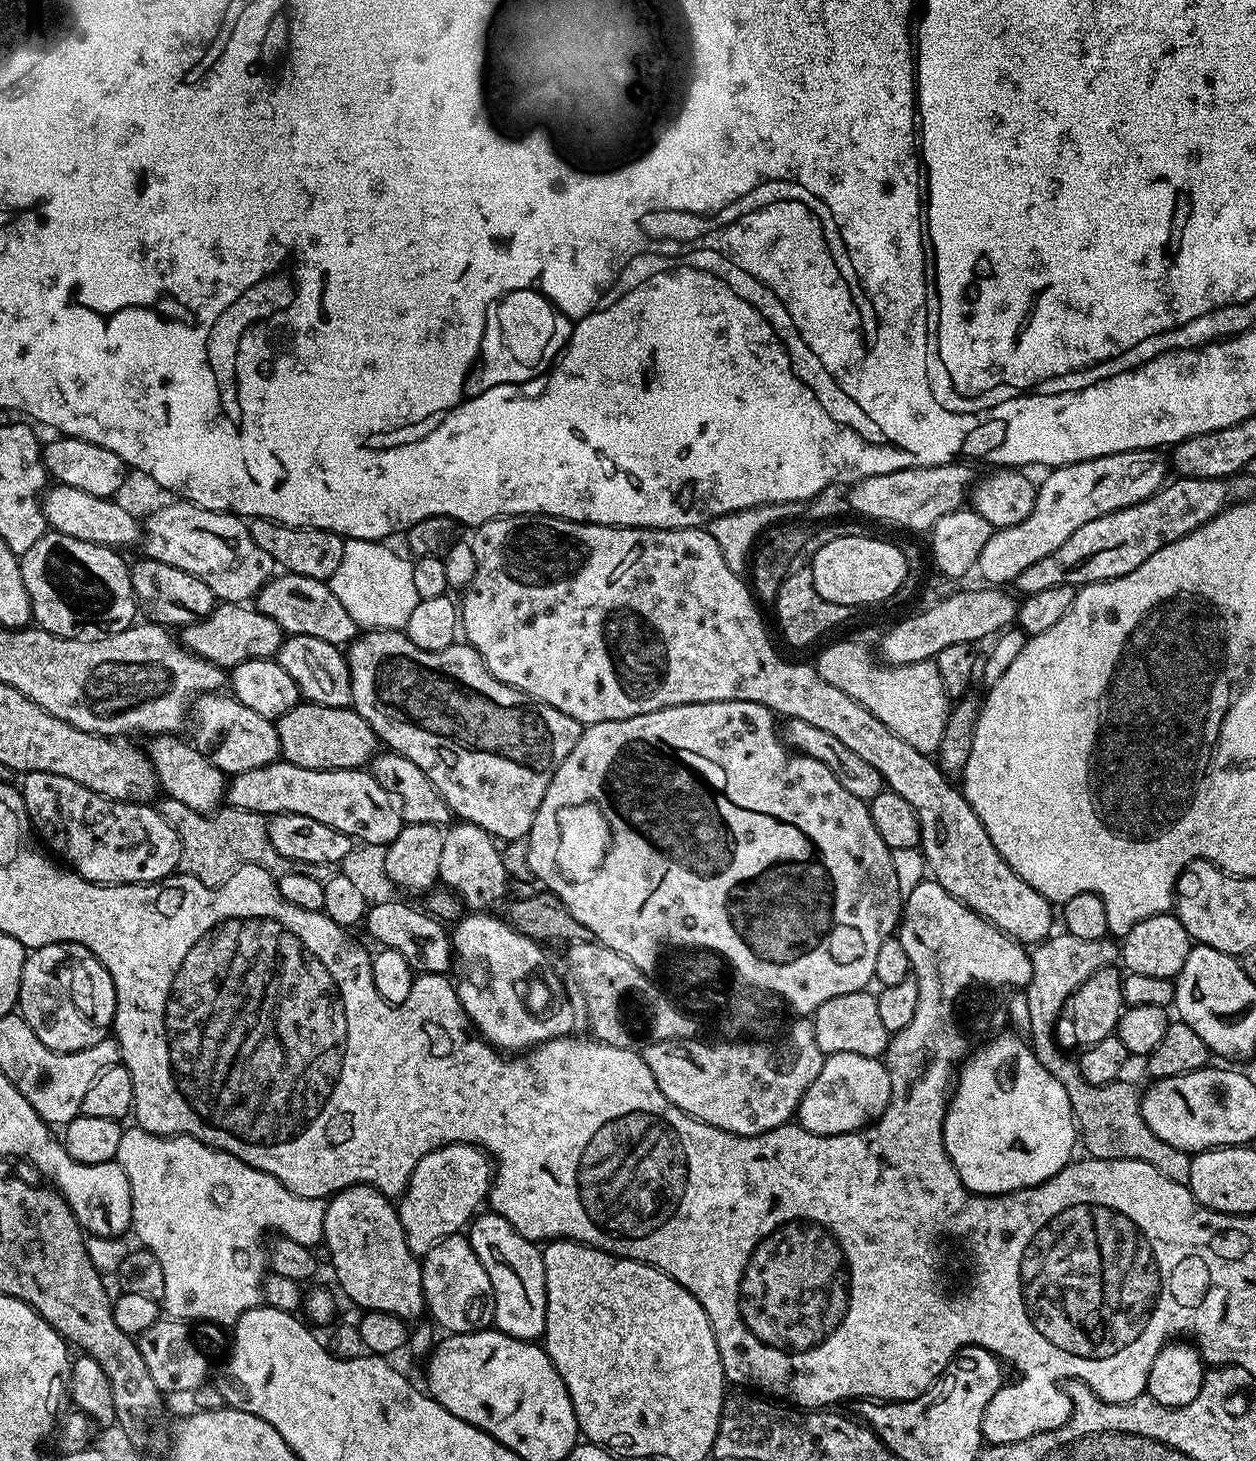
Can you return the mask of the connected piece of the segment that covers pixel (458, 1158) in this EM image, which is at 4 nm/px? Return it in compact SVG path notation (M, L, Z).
M467 1143L447 1144L419 1160L397 1205L407 1244L417 1258L434 1250L438 1241L457 1235L475 1217L487 1199L493 1175L491 1157L482 1148Z

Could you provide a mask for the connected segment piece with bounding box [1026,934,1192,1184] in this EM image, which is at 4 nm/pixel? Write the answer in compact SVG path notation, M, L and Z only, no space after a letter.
M1056 934L1035 945L1031 949L1030 955L1032 957L1032 977L1028 983L1026 995L1030 1006L1032 1052L1038 1058L1038 1062L1042 1062L1042 1066L1046 1066L1046 1070L1050 1070L1050 1074L1054 1074L1054 1078L1058 1078L1058 1082L1062 1082L1062 1086L1066 1086L1066 1094L1070 1094L1070 1106L1076 1116L1079 1135L1082 1137L1082 1148L1088 1151L1085 1153L1093 1160L1150 1162L1150 1166L1154 1166L1154 1170L1158 1170L1158 1174L1166 1174L1166 1178L1170 1178L1170 1182L1188 1184L1190 1182L1192 1156L1174 1146L1170 1146L1170 1142L1162 1142L1162 1138L1158 1138L1158 1134L1154 1134L1154 1130L1150 1130L1150 1126L1146 1126L1146 1118L1142 1118L1142 1110L1140 1109L1141 1093L1138 1088L1136 1092L1135 1086L1127 1084L1127 1079L1124 1078L1114 1081L1113 1084L1086 1082L1080 1073L1079 1063L1073 1057L1071 1060L1068 1057L1071 1055L1061 1048L1056 1041L1056 1023L1060 1017L1062 1006L1066 1006L1066 1002L1074 994L1074 990L1078 990L1078 986L1082 986L1082 982L1086 978L1090 978L1090 974L1094 974L1094 970L1107 968L1117 959L1117 941L1112 938L1091 940L1090 938L1074 938L1067 934Z

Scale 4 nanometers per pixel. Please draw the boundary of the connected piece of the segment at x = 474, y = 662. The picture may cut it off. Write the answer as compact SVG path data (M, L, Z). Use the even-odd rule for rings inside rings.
M374 628L357 635L356 639L347 645L346 655L352 686L351 707L355 708L356 713L362 718L366 718L368 725L376 732L377 741L384 743L385 740L389 744L385 745L395 755L410 758L410 762L414 762L414 766L418 766L418 770L422 770L422 774L426 774L426 778L430 778L430 782L434 782L438 794L442 794L446 806L450 806L453 817L474 826L482 826L482 830L489 832L497 841L523 841L529 830L532 829L532 823L538 814L538 806L542 806L542 798L546 794L558 766L562 766L566 754L570 754L570 750L574 750L582 731L582 725L574 718L570 718L570 714L562 714L562 710L554 710L554 706L537 700L535 696L526 694L506 682L498 682L498 678L494 678L494 674L490 674L490 670L484 665L482 658L467 642L451 644L446 646L446 650L421 650L420 647L414 646L414 642L410 642L410 638L403 631Z

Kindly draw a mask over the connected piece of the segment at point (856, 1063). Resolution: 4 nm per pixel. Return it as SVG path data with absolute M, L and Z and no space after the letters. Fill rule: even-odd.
M862 1054L825 1055L818 1078L802 1094L798 1123L819 1136L837 1136L867 1128L886 1110L890 1102L890 1074L883 1059Z

